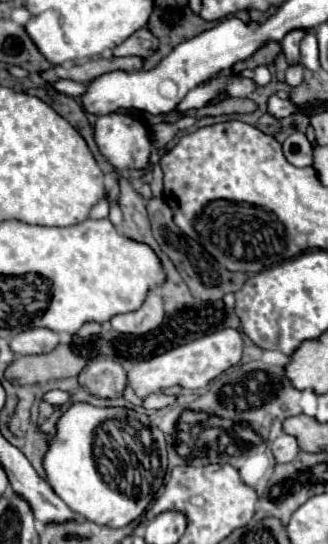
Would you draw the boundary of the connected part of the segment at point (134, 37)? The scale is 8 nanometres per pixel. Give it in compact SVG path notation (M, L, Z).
M145 26L141 30L137 30L135 34L131 34L121 46L113 48L113 56L141 56L141 58L149 58L155 54L159 42L153 36L153 32Z

